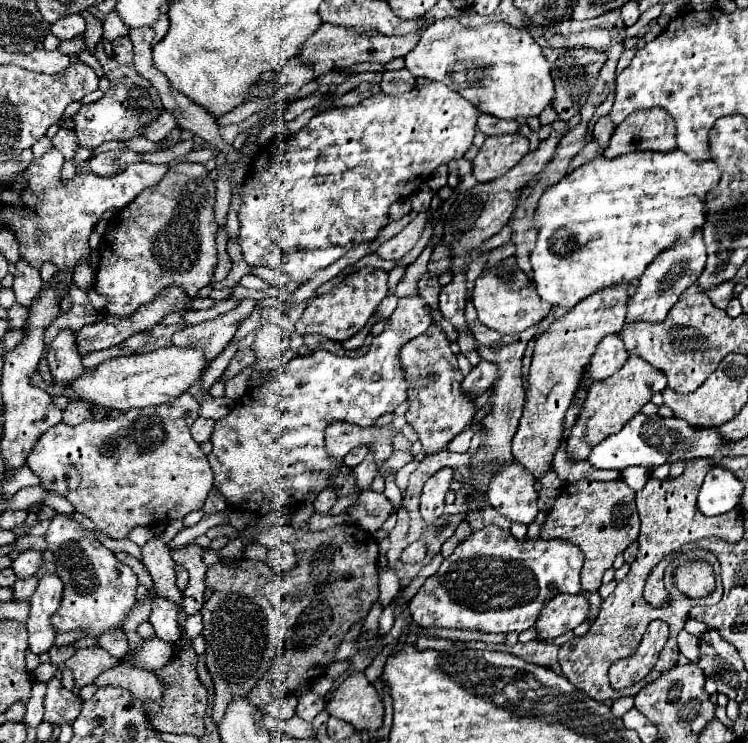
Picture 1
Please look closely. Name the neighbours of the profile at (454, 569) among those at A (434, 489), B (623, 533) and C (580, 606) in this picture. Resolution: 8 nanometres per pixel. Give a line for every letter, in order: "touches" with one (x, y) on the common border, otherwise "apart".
A: apart
B: touches (579, 552)
C: touches (553, 597)

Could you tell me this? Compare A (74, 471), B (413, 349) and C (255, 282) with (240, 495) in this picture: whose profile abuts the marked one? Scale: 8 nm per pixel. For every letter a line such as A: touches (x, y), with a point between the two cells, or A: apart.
A: touches (211, 468)
B: touches (401, 361)
C: apart

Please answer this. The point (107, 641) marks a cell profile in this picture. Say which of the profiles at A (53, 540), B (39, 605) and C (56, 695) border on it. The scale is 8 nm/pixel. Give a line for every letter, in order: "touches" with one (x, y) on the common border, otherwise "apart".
A: touches (109, 630)
B: apart
C: apart

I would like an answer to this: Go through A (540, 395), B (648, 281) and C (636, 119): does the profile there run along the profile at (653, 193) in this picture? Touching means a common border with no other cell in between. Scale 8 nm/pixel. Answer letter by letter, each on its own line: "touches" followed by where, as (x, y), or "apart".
A: touches (598, 292)
B: touches (663, 251)
C: touches (638, 150)

